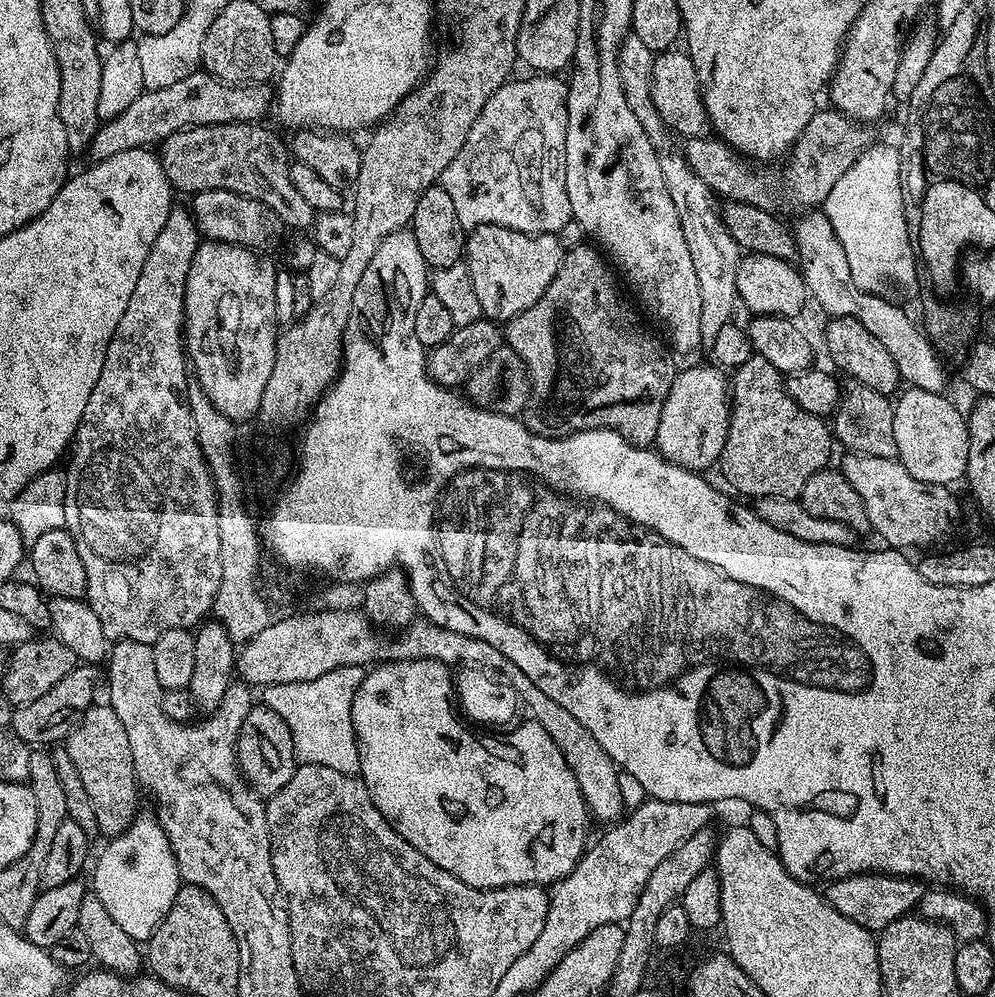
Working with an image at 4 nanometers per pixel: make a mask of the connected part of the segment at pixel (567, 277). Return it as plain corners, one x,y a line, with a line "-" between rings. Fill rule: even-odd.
583,243
567,249
558,274
554,274
554,282
546,286
546,294
542,294
530,310
522,310
522,314
507,321
507,347
522,358
532,391
522,416
528,431
539,436
555,438
586,430
613,428
634,447
647,448
656,443
658,418
662,418
662,406
666,406
666,394
670,394
678,364
672,361
674,356
669,345
657,333
656,337
647,332
635,310
620,300
616,280
608,273
605,257
595,247
588,247

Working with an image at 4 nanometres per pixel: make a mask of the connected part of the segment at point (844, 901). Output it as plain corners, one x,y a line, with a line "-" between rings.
859,872
853,876
843,876
827,885
826,899
842,918
858,922
867,932
879,934
890,922
909,915
924,897
925,885
915,878
885,876
882,872

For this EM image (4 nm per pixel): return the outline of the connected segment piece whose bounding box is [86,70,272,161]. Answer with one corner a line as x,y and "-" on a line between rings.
191,72
182,78
182,82
174,82
174,86
153,92
146,90
134,98
134,103
127,110
122,110
118,118
103,121
88,143
87,155
92,155
93,161
105,160
114,158
114,154
122,154
122,150
159,145
170,134
181,132
184,128
207,124
255,124
263,121
263,116
272,108
272,92
268,87
267,83
243,86
225,84
209,72

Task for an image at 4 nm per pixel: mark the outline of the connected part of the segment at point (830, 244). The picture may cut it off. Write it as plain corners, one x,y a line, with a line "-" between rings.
809,211
797,220
800,221
794,224
794,235
798,267
811,303
813,300
825,312
825,317
854,318
862,322
862,326
866,326
866,330
870,330
870,334
874,334
874,338
878,338
878,342
890,350
890,358
894,358
894,366
898,366
898,374
905,385
943,393
944,368
940,365
941,357
923,327
917,321
915,324
898,305
879,300
879,295
864,292
854,283
846,262
846,250
842,250
842,242
838,242
823,211

